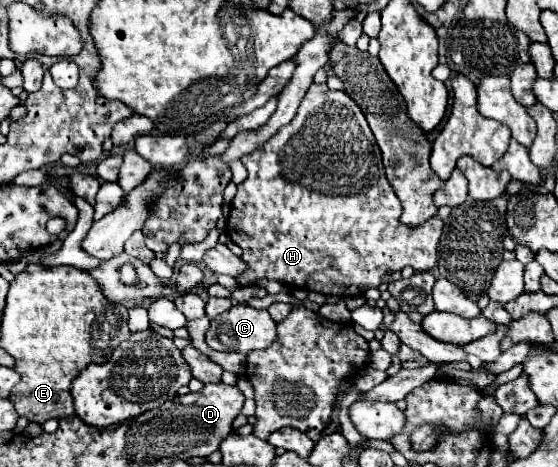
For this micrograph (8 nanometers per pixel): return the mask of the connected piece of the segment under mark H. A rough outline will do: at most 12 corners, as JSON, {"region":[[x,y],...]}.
{"region":[[345,92],[241,158],[249,274],[359,296],[437,264]]}

